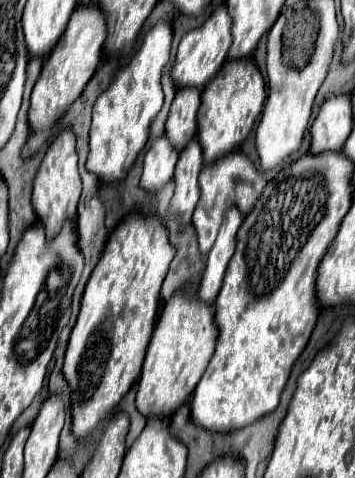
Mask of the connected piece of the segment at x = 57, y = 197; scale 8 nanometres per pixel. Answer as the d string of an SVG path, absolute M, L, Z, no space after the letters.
M70 127L62 129L52 145L48 147L38 173L34 177L34 191L32 191L32 203L36 209L36 215L42 219L44 227L46 227L46 237L52 239L62 223L66 219L74 219L76 217L76 205L80 199L80 191L82 191L82 183L80 183L80 175L78 175L78 155L76 155L76 137L72 133Z

